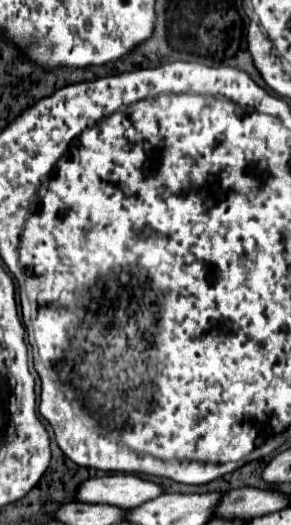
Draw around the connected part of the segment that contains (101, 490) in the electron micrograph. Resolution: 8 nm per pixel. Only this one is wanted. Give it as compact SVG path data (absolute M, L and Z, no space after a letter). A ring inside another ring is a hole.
M117 473L81 483L77 501L83 503L109 503L123 509L135 509L151 499L163 495L163 487L153 481L145 481L137 475Z

